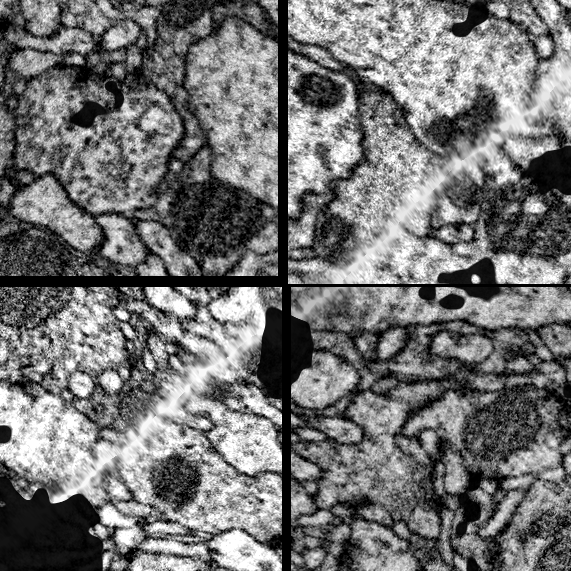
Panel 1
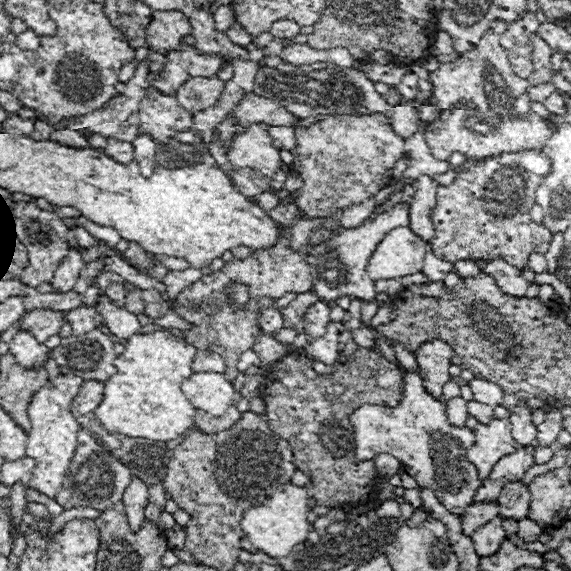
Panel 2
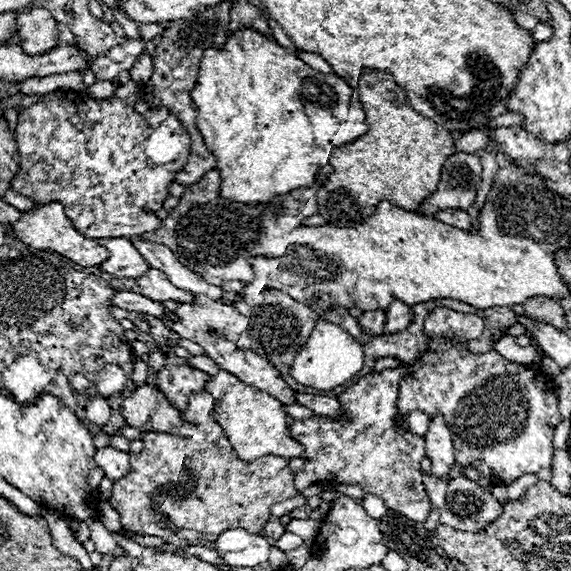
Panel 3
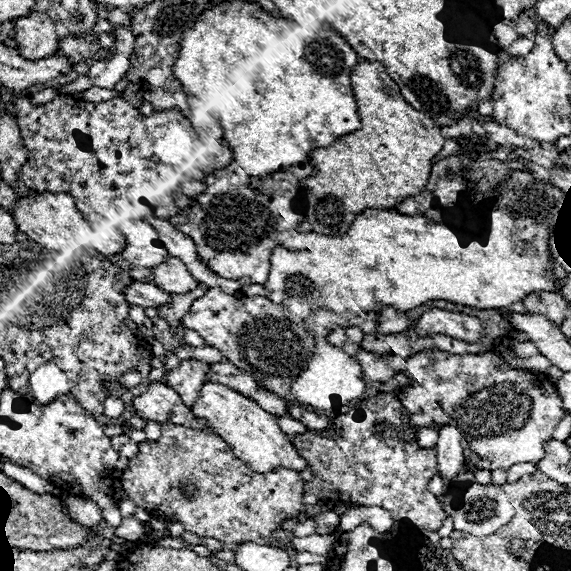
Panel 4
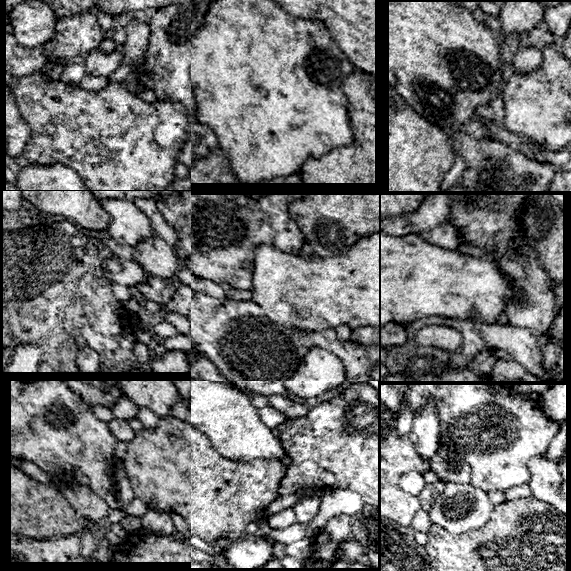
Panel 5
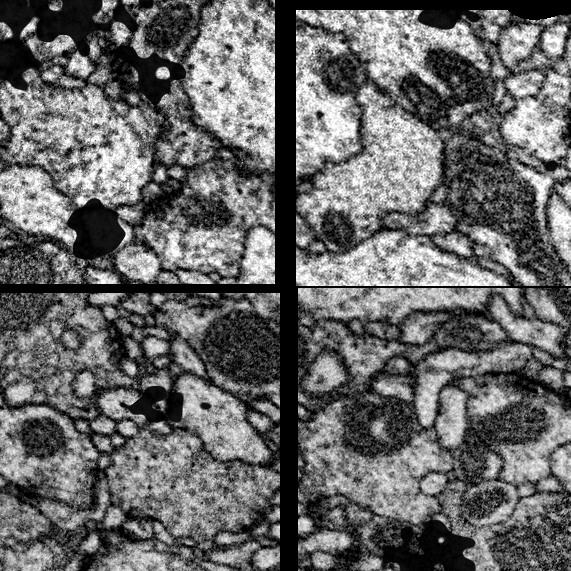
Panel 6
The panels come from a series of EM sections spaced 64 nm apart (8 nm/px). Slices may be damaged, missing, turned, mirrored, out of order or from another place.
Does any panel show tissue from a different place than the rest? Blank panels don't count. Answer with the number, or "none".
2

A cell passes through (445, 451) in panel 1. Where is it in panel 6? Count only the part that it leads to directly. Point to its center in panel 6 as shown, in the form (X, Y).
(452, 423)

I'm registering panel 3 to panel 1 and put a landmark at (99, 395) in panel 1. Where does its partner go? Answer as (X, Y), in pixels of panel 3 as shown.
(98, 395)

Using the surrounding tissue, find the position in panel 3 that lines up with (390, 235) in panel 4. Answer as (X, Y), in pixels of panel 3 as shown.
(402, 228)

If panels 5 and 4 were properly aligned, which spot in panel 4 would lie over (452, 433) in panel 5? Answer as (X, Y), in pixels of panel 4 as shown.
(462, 415)

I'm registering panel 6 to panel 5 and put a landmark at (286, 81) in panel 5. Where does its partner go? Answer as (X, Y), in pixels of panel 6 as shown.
(303, 95)

